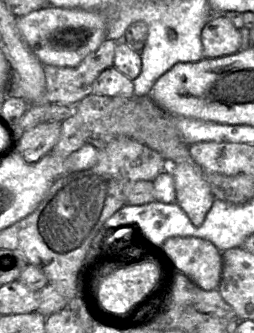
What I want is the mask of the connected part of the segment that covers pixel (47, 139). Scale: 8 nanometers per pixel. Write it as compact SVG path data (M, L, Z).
M57 121L39 123L21 131L17 151L27 163L35 163L52 151L61 134L61 123Z

